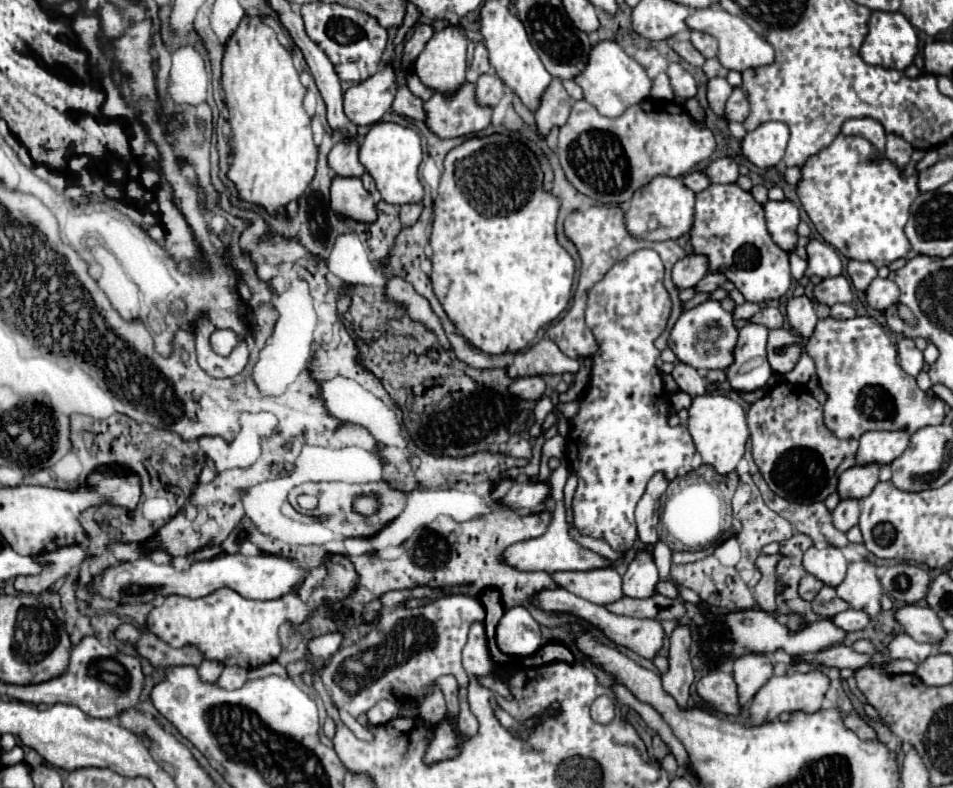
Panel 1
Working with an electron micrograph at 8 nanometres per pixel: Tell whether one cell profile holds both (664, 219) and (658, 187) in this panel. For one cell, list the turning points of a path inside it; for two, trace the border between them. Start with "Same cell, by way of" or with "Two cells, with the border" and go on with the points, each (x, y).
Same cell, by way of (656, 203)

